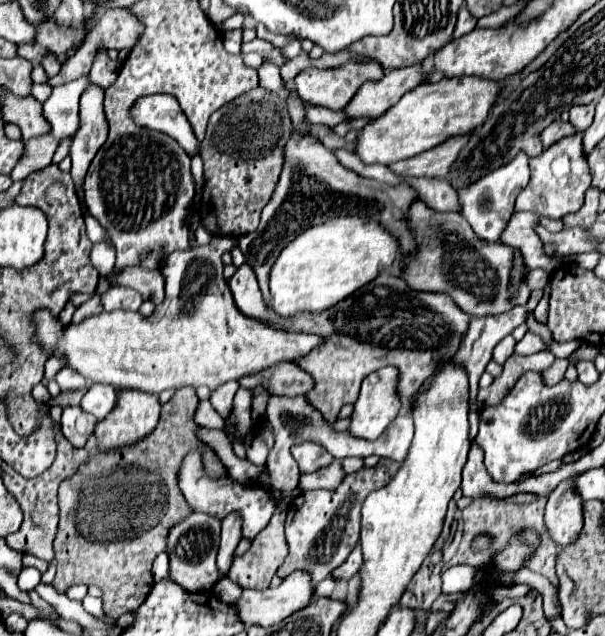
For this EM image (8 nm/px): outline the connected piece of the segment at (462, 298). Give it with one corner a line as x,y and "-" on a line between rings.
415,201
409,209
409,225
417,237
419,253
401,273
411,289
429,293
447,293
471,317
499,315
515,305
525,305
531,291
527,287
527,265
523,265
523,281
511,293
511,269
515,265
515,249
503,243
479,239
459,213
441,213

